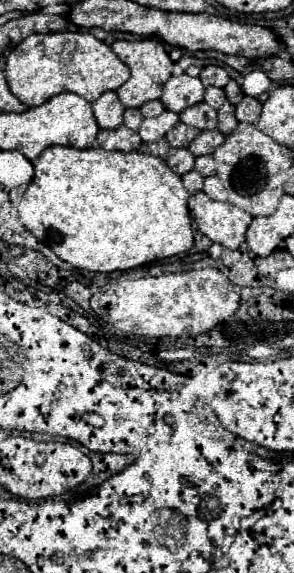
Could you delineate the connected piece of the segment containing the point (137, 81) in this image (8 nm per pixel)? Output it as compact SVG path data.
M136 39L136 41L114 41L112 43L114 53L130 67L130 79L116 90L116 94L120 97L120 101L124 103L124 107L139 108L142 103L152 101L152 99L160 99L162 95L162 87L164 83L170 79L172 75L172 67L174 62L160 41L156 39Z

